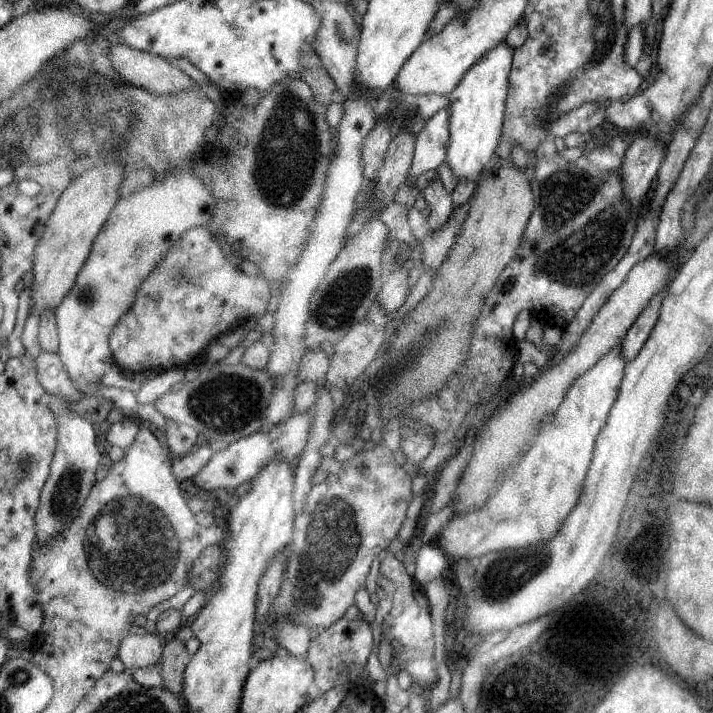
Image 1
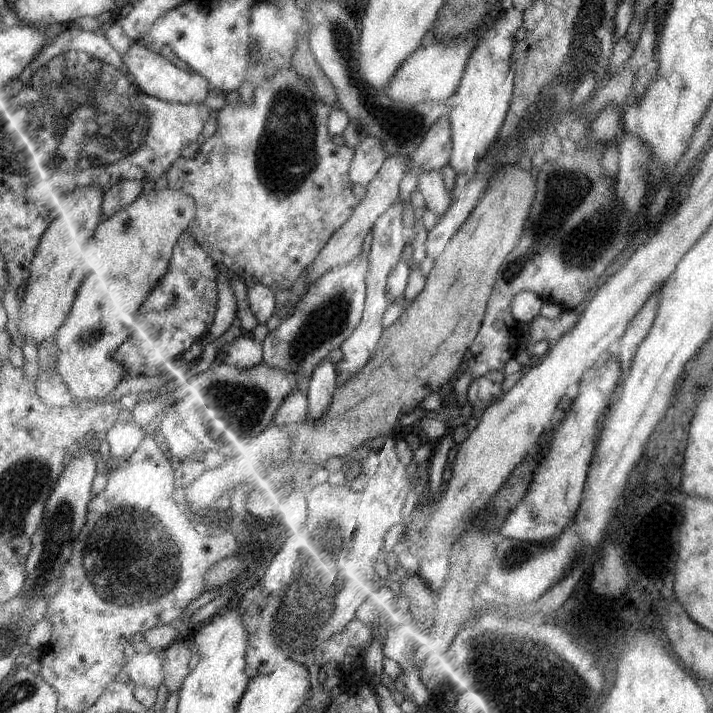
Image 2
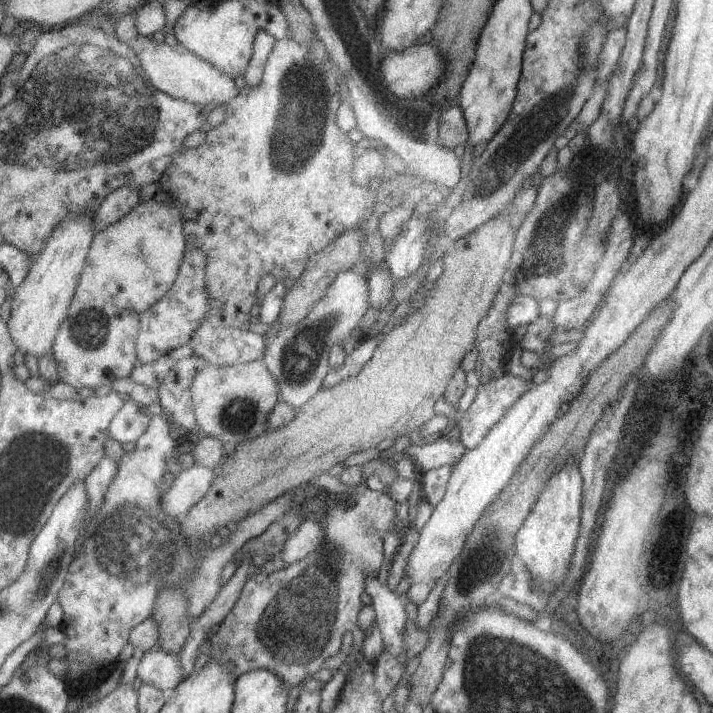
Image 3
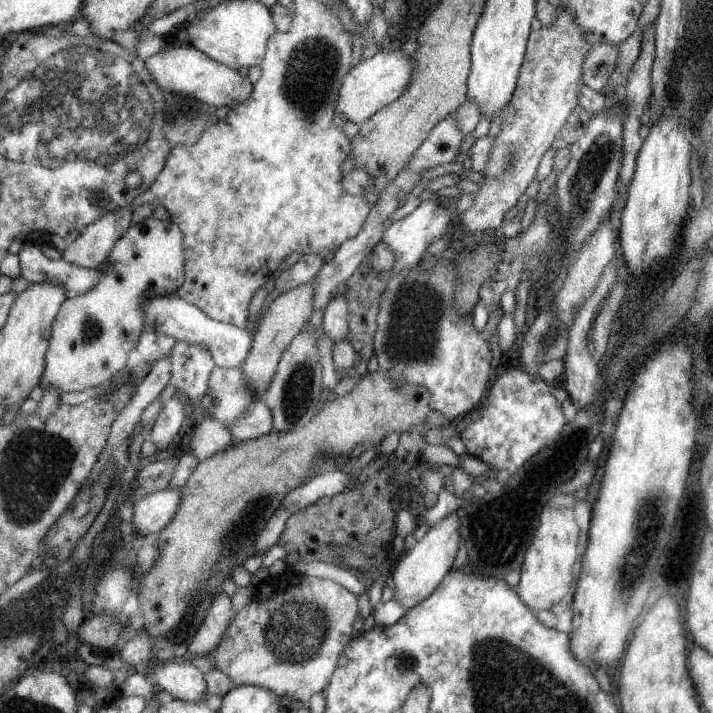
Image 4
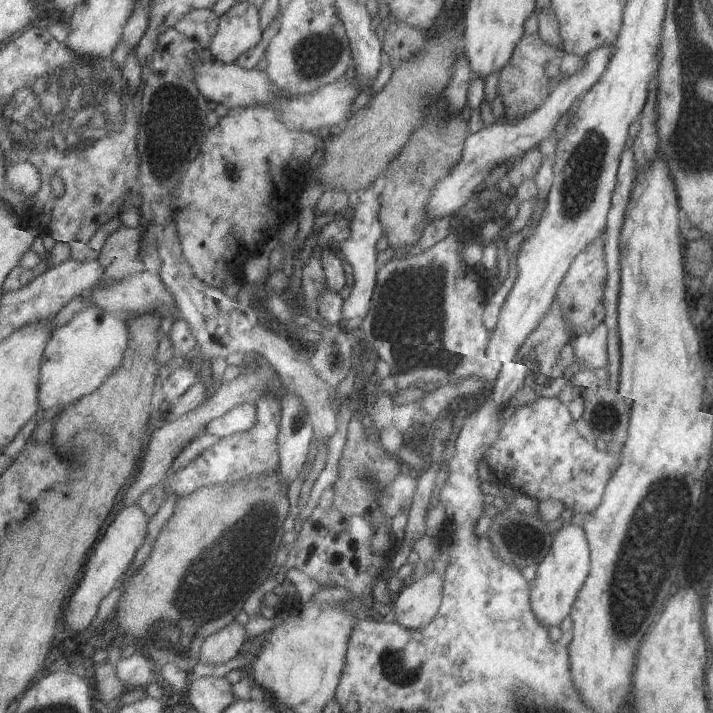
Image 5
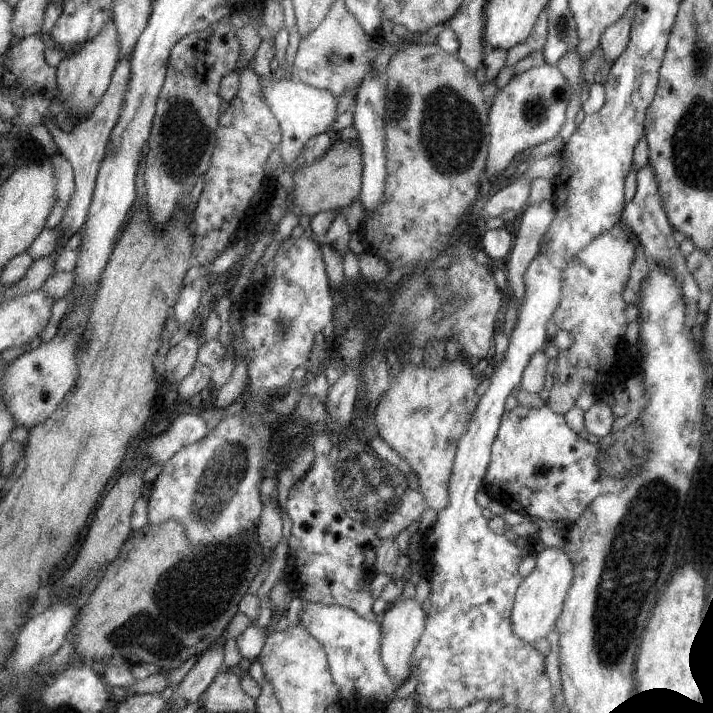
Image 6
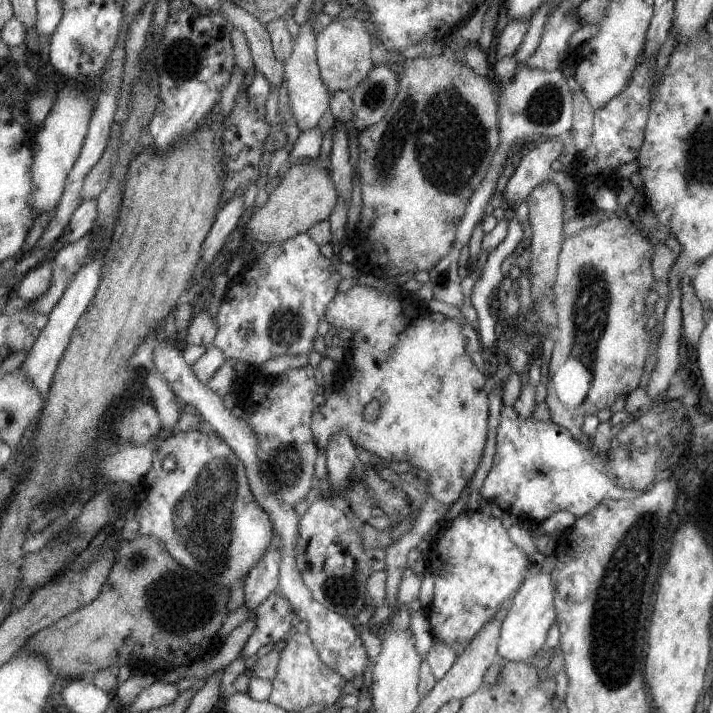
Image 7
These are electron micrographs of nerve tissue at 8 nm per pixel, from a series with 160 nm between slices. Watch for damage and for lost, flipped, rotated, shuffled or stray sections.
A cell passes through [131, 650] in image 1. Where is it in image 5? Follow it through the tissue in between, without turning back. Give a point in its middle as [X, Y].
[211, 697]

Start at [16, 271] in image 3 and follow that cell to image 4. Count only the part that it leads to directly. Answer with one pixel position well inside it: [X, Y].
[36, 267]

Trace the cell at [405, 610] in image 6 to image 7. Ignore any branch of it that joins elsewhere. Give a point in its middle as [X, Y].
[395, 672]

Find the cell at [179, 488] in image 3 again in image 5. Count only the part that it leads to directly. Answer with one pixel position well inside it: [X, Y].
[127, 533]

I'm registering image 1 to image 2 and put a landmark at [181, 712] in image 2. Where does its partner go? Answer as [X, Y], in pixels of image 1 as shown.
[182, 700]

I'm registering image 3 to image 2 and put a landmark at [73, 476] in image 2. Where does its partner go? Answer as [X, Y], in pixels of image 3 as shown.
[74, 464]

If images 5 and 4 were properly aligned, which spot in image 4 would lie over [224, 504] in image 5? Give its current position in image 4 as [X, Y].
[216, 502]

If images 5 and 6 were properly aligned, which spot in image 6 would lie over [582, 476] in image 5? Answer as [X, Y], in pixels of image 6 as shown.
[574, 474]

